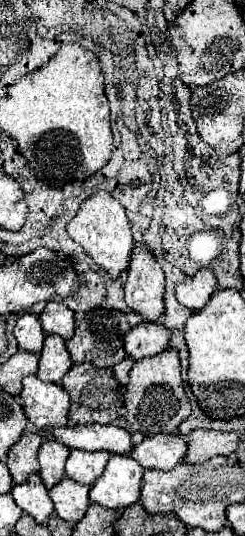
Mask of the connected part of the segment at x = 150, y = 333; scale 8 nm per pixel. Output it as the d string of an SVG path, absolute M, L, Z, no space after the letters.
M141 322L127 332L127 336L123 338L123 348L127 352L127 358L137 362L163 352L167 348L167 342L169 330L165 326Z

